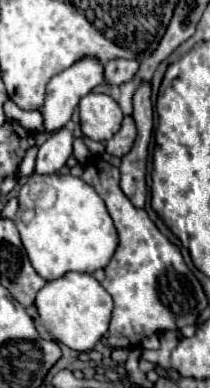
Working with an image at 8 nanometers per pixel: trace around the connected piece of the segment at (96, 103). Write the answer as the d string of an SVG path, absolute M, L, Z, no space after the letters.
M88 93L80 99L80 125L82 133L92 141L108 141L120 129L122 111L120 105L104 93Z

